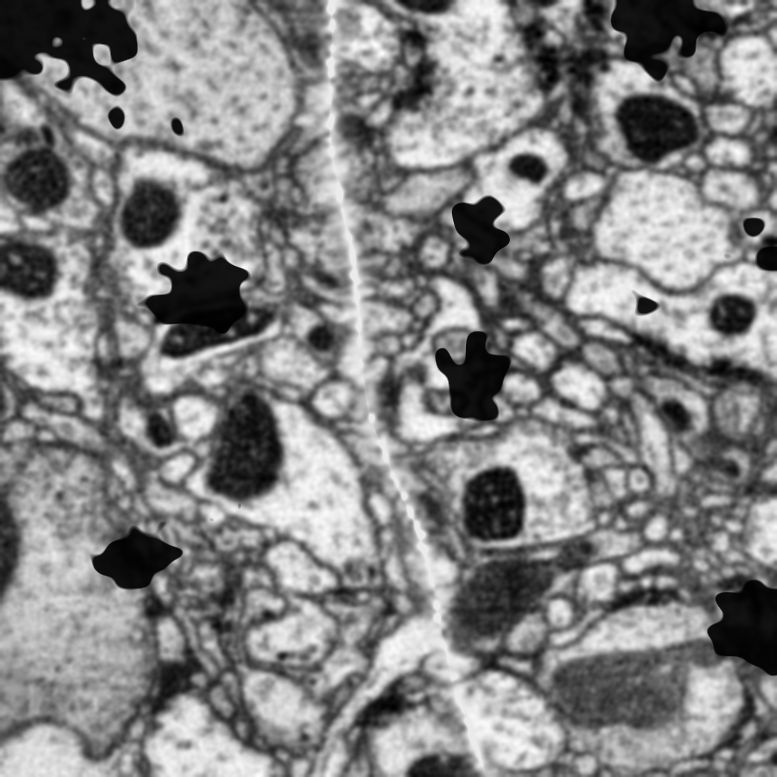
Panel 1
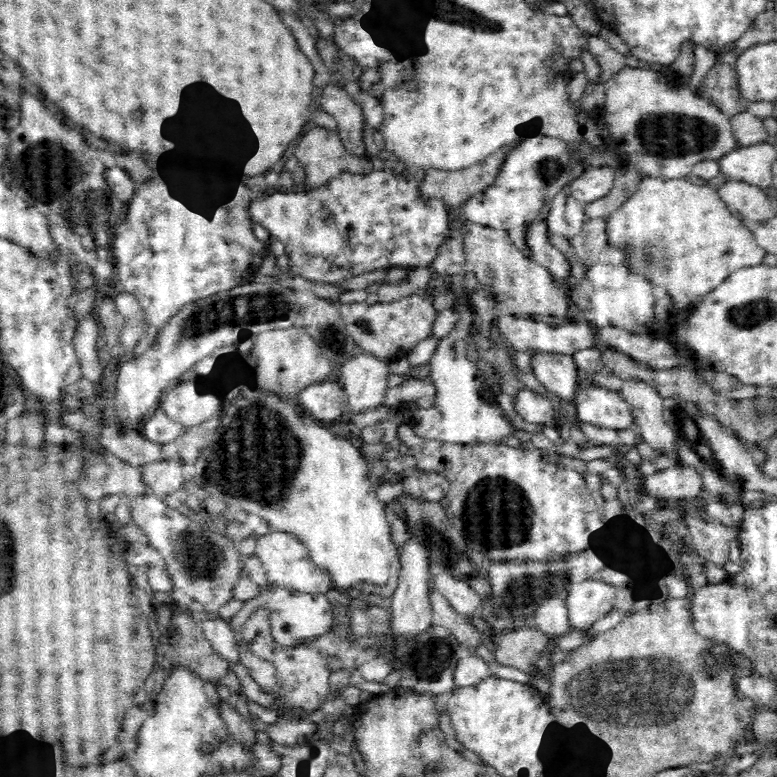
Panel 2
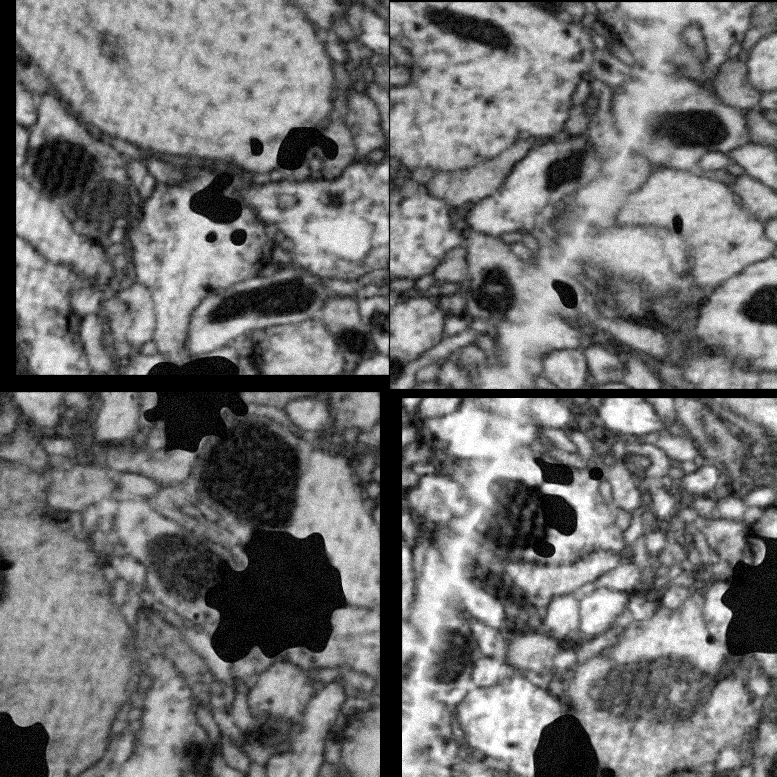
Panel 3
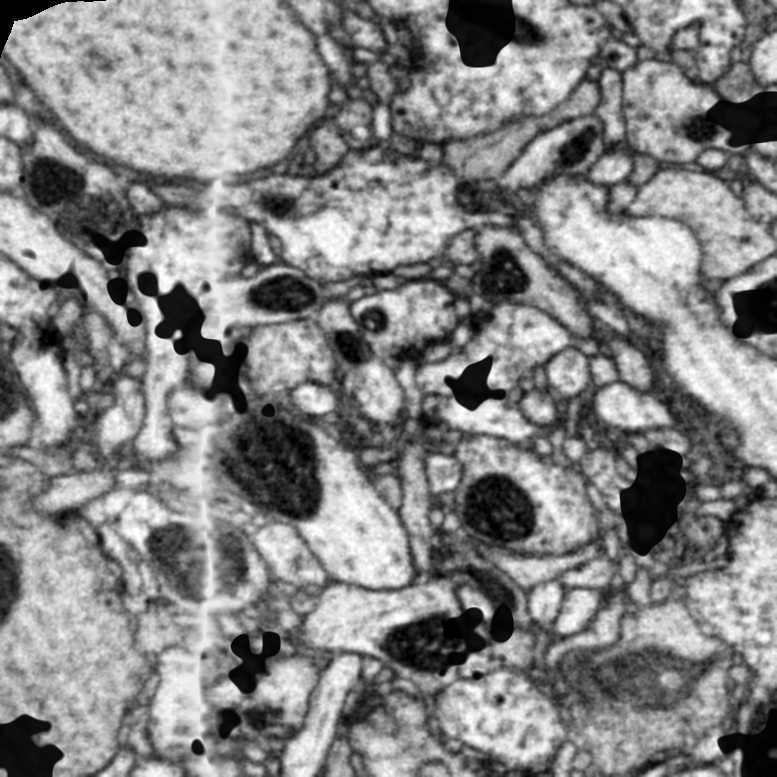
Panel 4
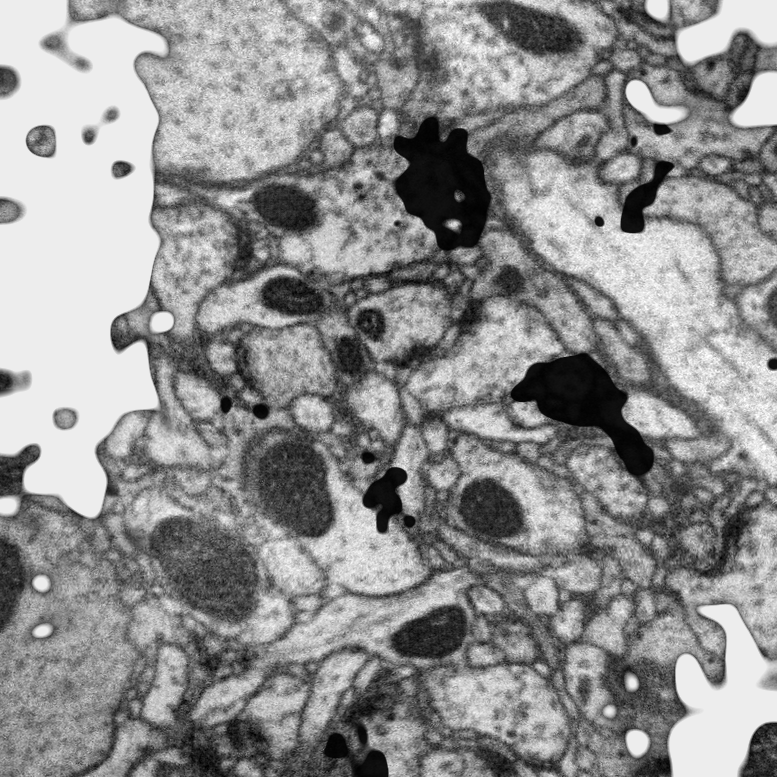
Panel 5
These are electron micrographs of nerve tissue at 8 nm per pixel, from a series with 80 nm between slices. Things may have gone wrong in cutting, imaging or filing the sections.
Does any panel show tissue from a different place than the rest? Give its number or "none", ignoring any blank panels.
none

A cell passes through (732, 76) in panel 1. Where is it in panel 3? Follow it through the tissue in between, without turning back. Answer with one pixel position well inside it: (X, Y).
(774, 60)

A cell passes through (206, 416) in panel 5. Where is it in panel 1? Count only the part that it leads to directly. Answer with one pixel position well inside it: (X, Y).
(195, 416)

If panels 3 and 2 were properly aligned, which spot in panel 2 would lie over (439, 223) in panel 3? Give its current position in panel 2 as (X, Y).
(441, 214)

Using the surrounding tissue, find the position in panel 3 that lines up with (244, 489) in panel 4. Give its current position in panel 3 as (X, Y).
(232, 507)

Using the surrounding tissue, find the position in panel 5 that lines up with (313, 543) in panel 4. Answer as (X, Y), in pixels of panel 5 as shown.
(316, 555)

